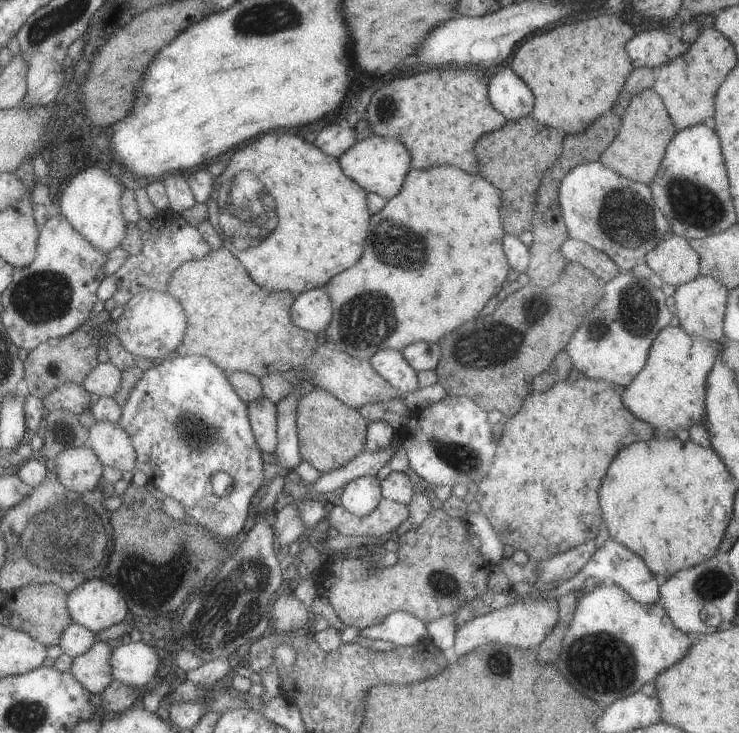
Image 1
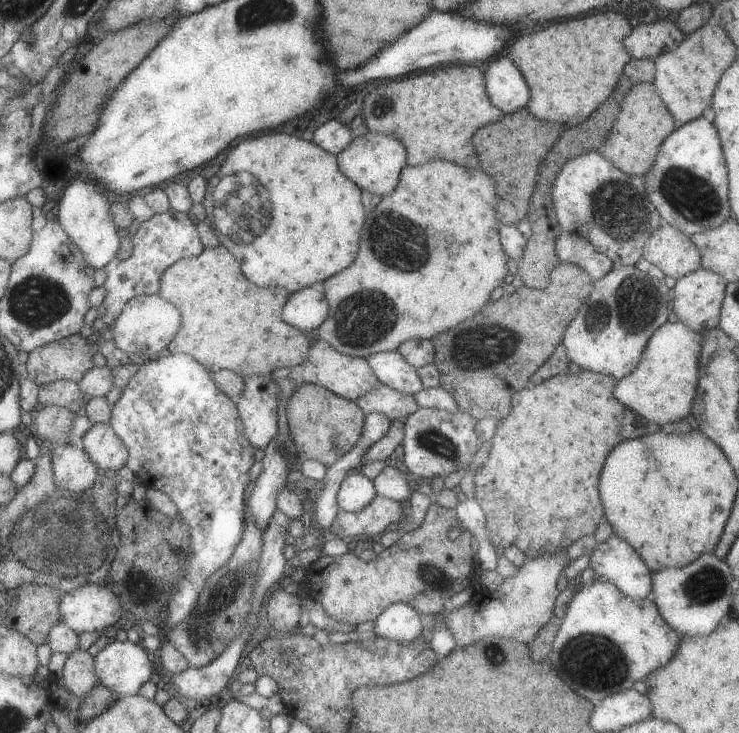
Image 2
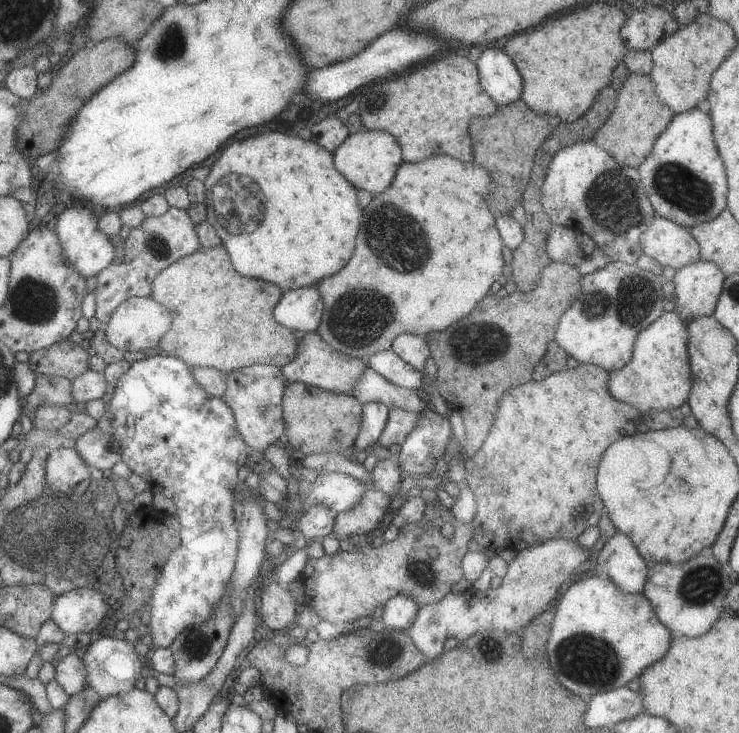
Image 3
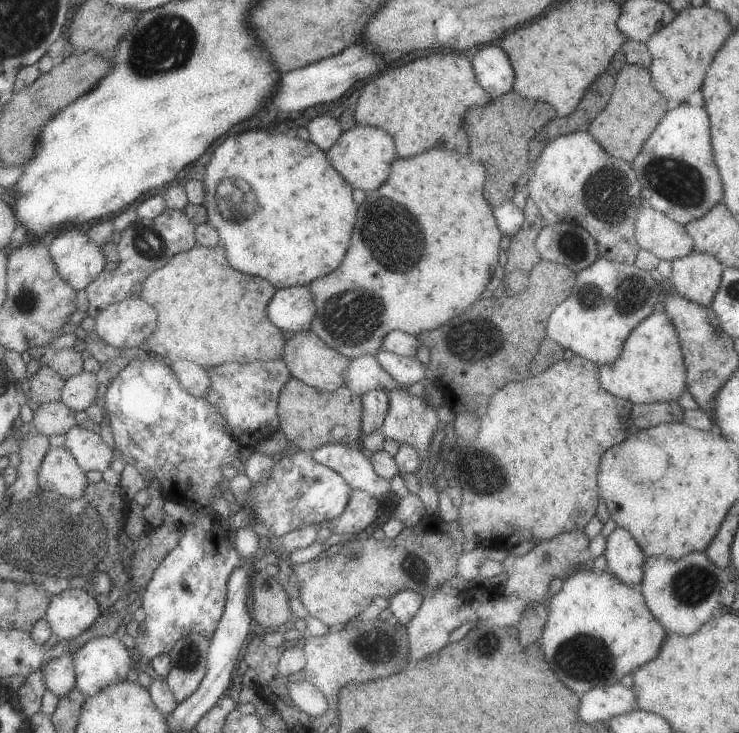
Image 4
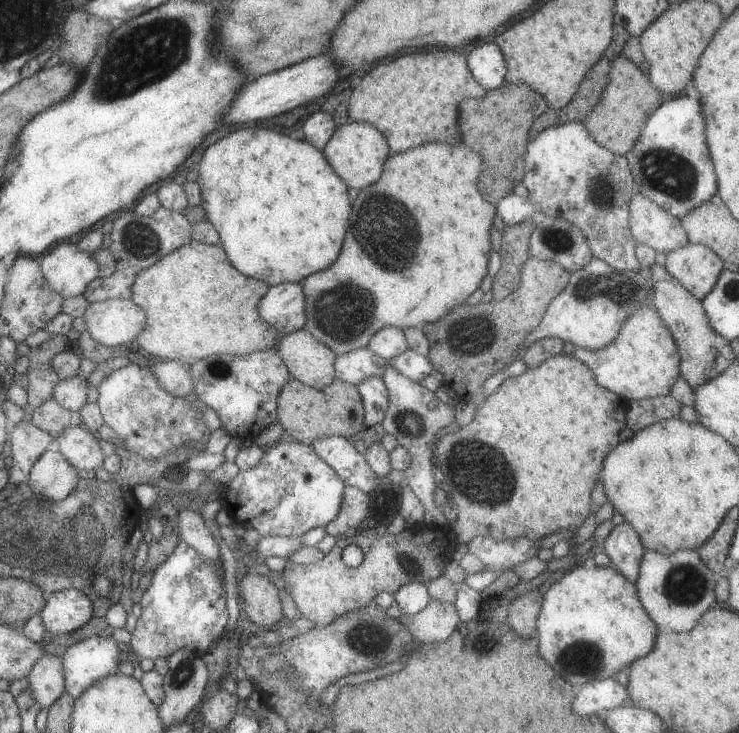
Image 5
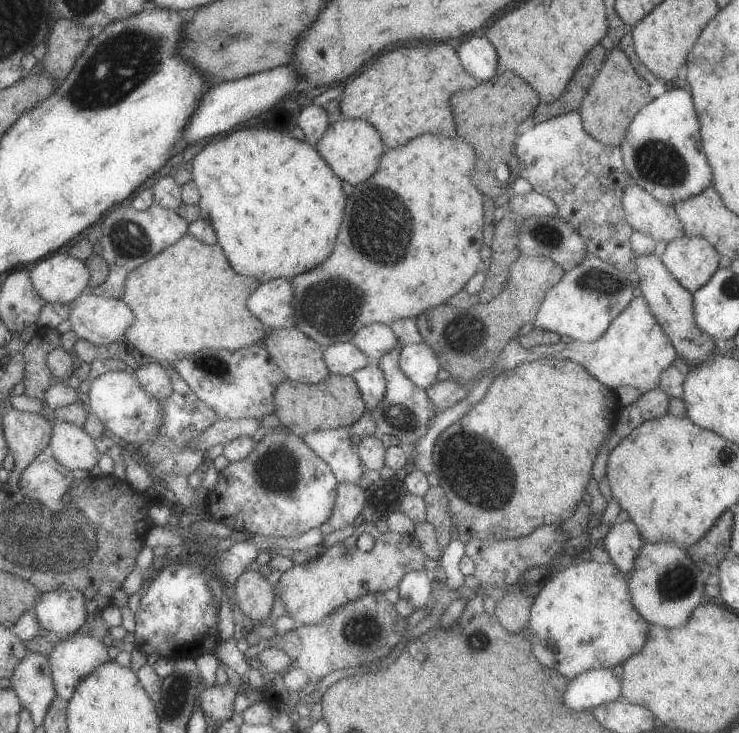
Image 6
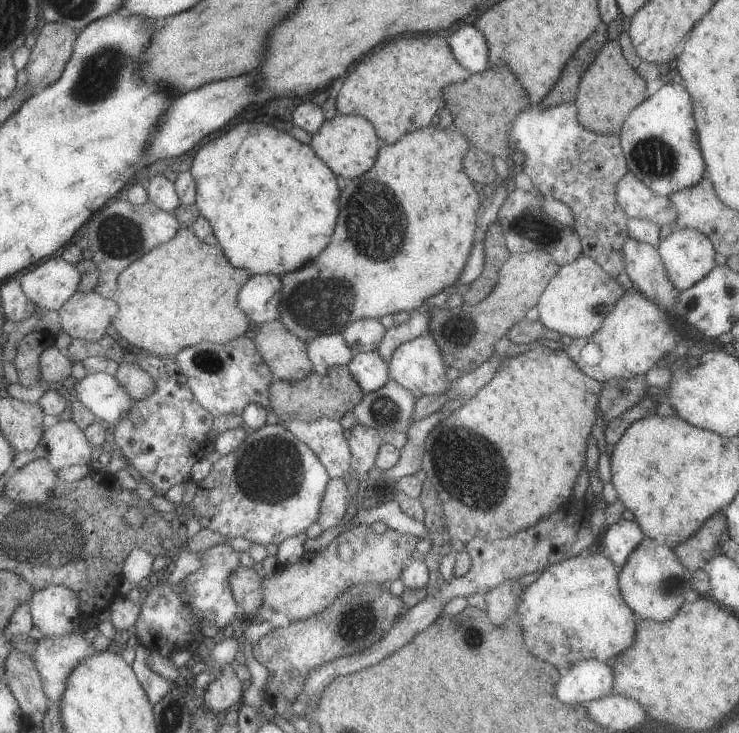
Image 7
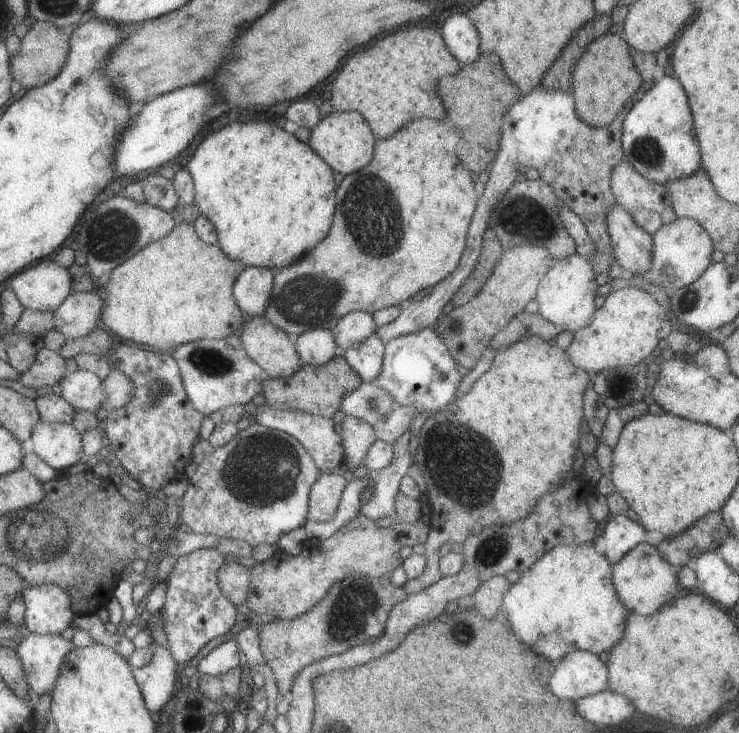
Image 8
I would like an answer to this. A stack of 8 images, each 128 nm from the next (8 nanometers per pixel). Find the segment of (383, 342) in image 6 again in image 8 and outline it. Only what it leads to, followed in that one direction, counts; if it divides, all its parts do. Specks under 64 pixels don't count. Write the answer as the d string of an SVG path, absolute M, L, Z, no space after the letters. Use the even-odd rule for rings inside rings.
M354 310L346 314L344 318L340 318L334 324L334 328L330 328L330 332L334 336L334 342L338 344L341 351L344 351L350 346L356 346L368 340L368 336L377 332L377 328L370 312Z

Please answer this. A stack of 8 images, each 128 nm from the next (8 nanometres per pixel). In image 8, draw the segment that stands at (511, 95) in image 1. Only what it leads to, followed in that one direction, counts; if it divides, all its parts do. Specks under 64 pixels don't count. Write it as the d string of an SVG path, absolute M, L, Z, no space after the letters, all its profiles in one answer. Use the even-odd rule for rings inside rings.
M450 16L440 28L440 32L452 56L456 56L462 64L470 64L480 58L481 38L468 16Z

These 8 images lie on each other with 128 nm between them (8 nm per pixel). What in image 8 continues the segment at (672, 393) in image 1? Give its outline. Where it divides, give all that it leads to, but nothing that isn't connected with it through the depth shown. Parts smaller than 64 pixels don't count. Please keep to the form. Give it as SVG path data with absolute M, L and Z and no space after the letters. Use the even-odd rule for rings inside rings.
M635 281L628 288L608 292L606 302L594 312L590 324L573 333L574 340L567 354L574 366L586 370L586 373L635 366L642 360L650 360L660 340L673 332L670 317L650 294L647 286Z

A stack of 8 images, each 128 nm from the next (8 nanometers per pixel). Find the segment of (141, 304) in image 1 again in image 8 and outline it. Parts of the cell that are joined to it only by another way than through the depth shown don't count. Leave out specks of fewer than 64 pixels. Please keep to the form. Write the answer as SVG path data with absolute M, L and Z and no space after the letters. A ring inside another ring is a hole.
M73 291L53 312L55 329L66 339L88 336L99 328L102 308L104 301L99 291Z

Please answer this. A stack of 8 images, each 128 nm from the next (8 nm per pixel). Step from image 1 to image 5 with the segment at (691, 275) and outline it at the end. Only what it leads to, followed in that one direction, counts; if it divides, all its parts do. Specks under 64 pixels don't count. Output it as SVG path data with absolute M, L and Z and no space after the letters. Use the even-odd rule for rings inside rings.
M636 193L629 204L630 228L631 233L638 243L648 245L657 253L663 252L668 254L677 248L682 248L689 243L687 232L682 226L681 220L666 212L661 206L652 202L642 193Z

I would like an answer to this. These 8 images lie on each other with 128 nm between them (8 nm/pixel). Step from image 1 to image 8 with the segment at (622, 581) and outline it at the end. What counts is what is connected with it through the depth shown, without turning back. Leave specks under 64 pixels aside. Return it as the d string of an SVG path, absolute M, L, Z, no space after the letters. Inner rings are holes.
M626 515L612 518L601 536L605 542L604 556L611 564L616 564L632 548L647 543L646 533L641 523L634 522Z

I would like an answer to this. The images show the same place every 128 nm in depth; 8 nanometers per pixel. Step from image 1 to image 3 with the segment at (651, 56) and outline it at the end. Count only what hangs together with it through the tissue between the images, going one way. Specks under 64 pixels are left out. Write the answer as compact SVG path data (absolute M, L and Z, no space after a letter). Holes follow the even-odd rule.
M647 6L643 10L635 9L632 15L627 17L626 24L621 28L621 37L628 50L651 51L666 36L678 32L680 27L679 22L663 7Z

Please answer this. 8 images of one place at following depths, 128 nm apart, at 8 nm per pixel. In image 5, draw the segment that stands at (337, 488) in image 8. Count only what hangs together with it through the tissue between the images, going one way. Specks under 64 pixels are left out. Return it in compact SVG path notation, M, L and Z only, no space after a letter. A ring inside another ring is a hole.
M346 485L338 516L325 526L327 534L339 538L350 528L357 528L368 516L370 499L363 490Z

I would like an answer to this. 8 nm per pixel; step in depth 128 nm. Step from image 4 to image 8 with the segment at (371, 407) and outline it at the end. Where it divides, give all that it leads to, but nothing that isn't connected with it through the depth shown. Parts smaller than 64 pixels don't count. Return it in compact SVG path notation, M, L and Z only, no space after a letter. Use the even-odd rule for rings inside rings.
M378 332L368 336L362 344L350 346L342 351L348 365L362 378L363 383L373 383L376 376L382 372L385 345Z

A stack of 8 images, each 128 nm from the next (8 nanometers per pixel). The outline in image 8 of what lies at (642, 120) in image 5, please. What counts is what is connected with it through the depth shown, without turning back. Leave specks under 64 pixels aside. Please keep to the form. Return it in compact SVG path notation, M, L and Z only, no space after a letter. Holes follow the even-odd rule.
M602 34L590 42L572 70L573 96L578 117L589 126L604 128L613 121L644 83L623 35Z

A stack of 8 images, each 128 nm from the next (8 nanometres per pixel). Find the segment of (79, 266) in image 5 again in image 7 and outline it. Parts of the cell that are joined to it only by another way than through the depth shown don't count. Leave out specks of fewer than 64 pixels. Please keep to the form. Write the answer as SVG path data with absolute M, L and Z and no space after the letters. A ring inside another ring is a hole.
M52 256L20 278L20 288L37 308L58 311L78 291L80 272L61 256Z

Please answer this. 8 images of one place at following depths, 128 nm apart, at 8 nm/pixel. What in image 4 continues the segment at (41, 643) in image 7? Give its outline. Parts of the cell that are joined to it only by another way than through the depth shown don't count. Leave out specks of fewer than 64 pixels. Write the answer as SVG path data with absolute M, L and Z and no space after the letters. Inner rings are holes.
M98 637L89 640L74 652L74 668L77 689L87 697L98 694L103 688L114 683L123 683L128 678L128 672L134 669L134 658L119 637Z

